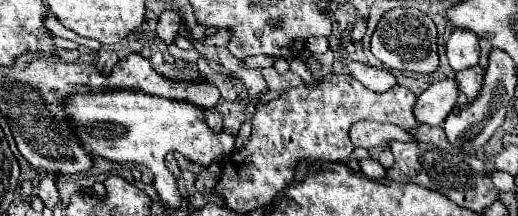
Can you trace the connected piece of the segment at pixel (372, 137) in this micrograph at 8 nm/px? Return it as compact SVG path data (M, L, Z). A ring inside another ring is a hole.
M360 121L352 125L350 139L356 147L372 149L372 147L384 147L390 141L414 141L414 135L410 135L404 129L398 129L394 125L374 123L374 121Z

